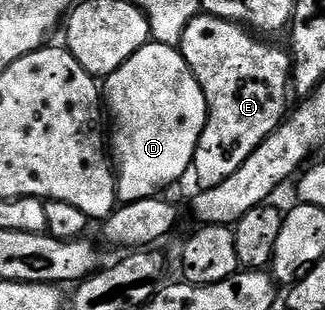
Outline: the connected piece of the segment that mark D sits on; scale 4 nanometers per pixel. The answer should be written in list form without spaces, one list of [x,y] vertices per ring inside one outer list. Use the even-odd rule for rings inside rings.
[[[151,43],[145,45],[140,51],[136,51],[136,55],[132,55],[120,68],[111,73],[104,81],[104,105],[108,110],[108,117],[114,120],[114,149],[112,145],[112,157],[116,162],[116,180],[118,183],[118,199],[119,202],[139,201],[140,199],[148,199],[149,197],[157,197],[169,185],[174,185],[182,176],[191,172],[194,164],[194,152],[198,146],[200,135],[206,126],[206,100],[204,99],[204,91],[200,87],[200,83],[196,83],[196,75],[192,75],[192,71],[188,67],[188,63],[182,57],[181,52],[173,45],[160,45]]]

